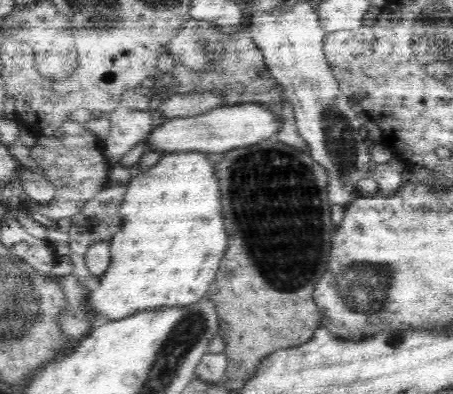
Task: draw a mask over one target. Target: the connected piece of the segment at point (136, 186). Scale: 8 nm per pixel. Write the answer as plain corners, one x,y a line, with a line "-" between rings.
164,153
153,168
129,180
124,200
120,204
121,227
109,240
110,264
99,278
100,286
88,292
88,306
94,316
102,314
110,320
120,320
141,311
188,306
206,297
205,294
220,268
222,252
226,248
226,234
222,228
224,222
220,222
220,188
218,180
214,178
216,164
215,160
210,160
210,156
214,155

